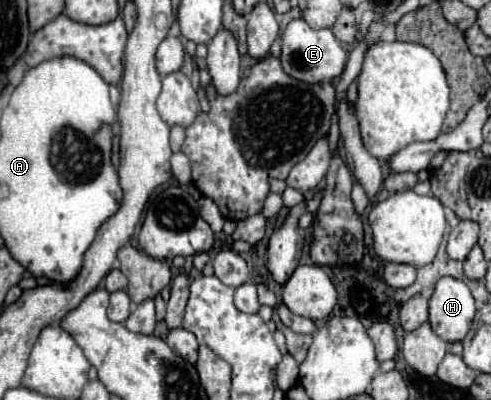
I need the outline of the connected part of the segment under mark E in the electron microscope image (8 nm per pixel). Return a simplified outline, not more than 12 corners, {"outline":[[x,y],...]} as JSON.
{"outline":[[287,25],[281,63],[305,83],[333,81],[347,53],[331,29]]}

